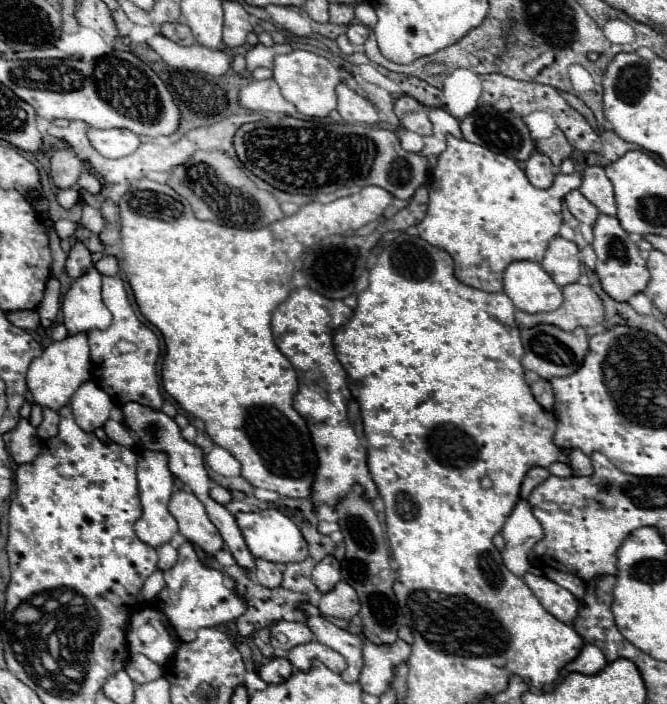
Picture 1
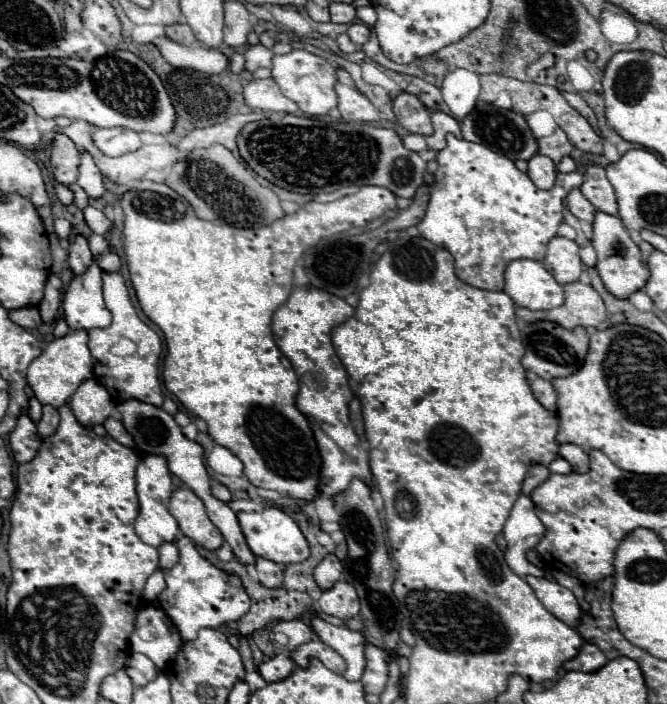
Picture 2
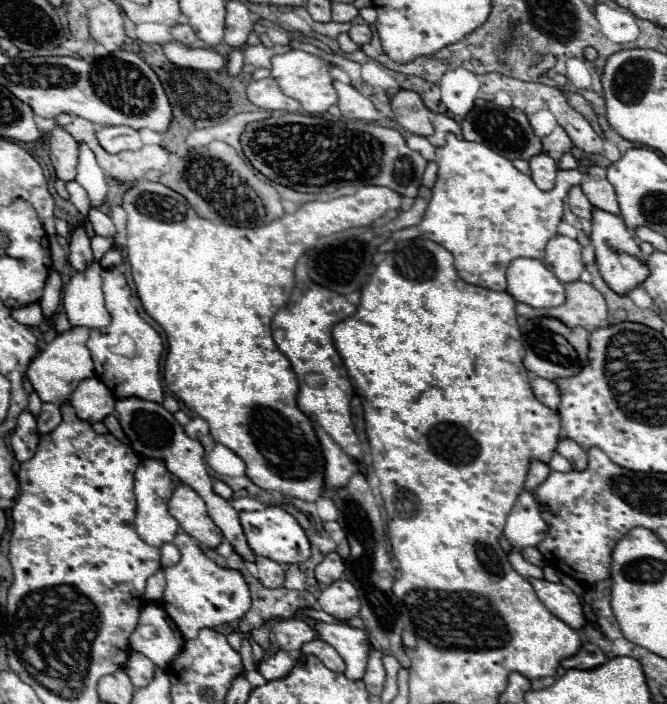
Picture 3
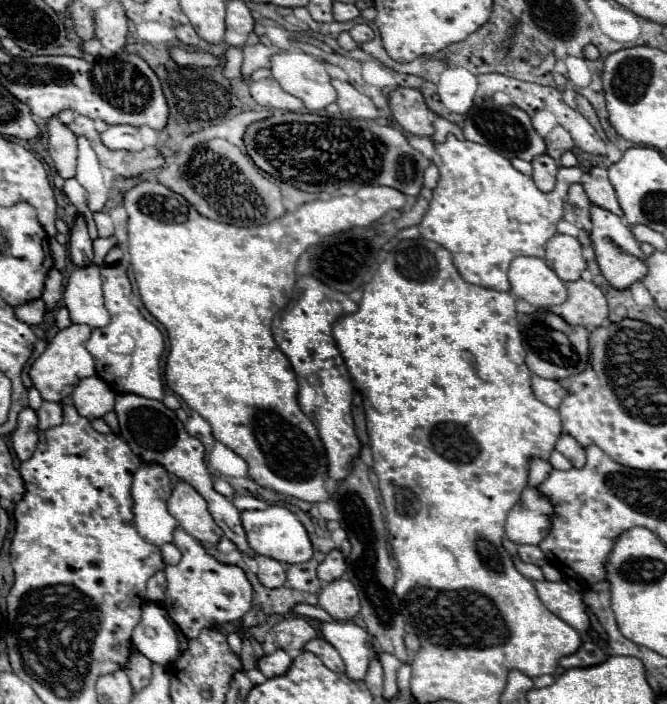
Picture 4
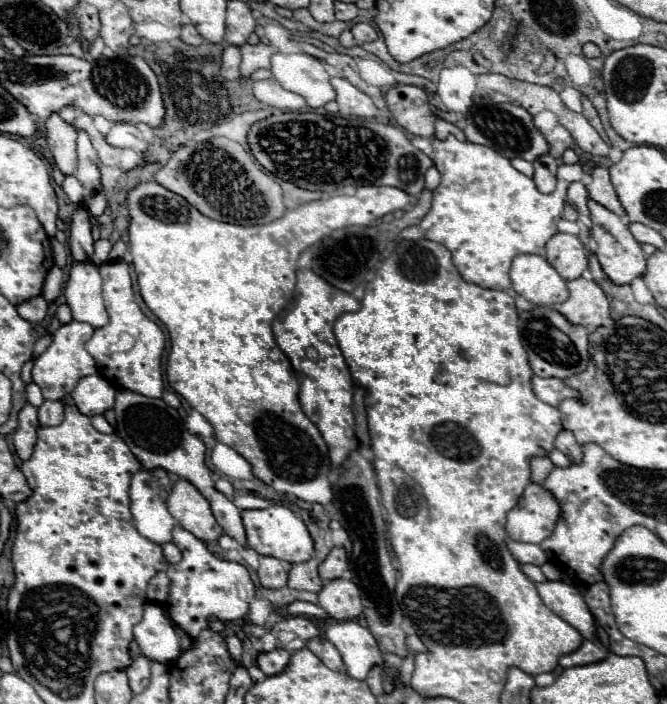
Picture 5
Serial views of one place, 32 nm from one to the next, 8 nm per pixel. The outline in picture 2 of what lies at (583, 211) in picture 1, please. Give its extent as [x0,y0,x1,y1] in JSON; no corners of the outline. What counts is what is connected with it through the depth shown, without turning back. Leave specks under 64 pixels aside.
[566,188,596,224]

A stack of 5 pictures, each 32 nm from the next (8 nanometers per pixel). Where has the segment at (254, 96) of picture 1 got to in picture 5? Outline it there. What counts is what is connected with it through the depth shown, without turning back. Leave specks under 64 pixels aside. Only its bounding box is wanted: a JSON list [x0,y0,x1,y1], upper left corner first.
[252,80,306,112]

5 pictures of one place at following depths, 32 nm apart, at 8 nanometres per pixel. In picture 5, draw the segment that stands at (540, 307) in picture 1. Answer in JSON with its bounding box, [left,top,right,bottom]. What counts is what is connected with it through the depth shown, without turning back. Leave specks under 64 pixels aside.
[510,254,568,306]

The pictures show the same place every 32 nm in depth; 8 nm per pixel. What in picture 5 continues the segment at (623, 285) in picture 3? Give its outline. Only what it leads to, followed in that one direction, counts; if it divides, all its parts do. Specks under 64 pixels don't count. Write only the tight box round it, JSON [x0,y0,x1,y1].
[588,200,646,286]

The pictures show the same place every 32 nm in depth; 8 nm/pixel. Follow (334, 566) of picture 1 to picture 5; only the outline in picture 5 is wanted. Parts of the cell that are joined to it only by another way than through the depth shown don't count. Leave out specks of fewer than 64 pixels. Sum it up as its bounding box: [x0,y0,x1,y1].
[318,548,348,580]

